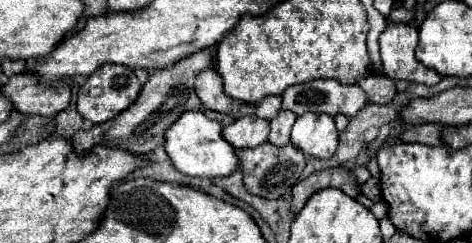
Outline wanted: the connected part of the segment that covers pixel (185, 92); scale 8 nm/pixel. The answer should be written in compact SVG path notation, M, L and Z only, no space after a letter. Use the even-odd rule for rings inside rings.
M203 49L193 55L183 57L181 61L165 67L165 69L155 69L151 71L151 77L143 85L137 101L123 113L119 113L115 119L107 123L93 125L91 129L81 129L73 135L73 147L79 153L85 153L93 149L95 145L105 145L105 147L121 147L127 151L133 151L137 155L147 155L159 145L165 145L165 131L183 115L183 111L203 109L201 99L195 93L195 79L201 71L207 71L213 67L213 49Z

